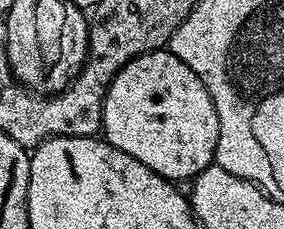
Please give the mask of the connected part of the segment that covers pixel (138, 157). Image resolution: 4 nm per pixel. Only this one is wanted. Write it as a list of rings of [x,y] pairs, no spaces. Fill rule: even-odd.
[[[168,49],[149,51],[145,55],[140,55],[138,59],[132,59],[132,61],[111,80],[109,90],[105,93],[105,104],[101,110],[101,125],[103,128],[103,138],[106,143],[109,143],[115,149],[123,149],[123,153],[135,157],[135,161],[143,161],[143,165],[147,165],[147,169],[159,173],[164,179],[170,181],[182,181],[181,179],[186,179],[186,181],[192,180],[203,169],[207,169],[211,166],[217,153],[219,117],[213,104],[213,98],[209,95],[209,91],[203,85],[201,78],[198,77],[179,56]]]

